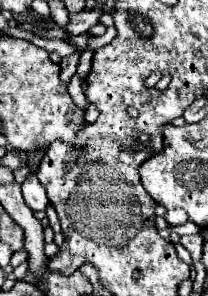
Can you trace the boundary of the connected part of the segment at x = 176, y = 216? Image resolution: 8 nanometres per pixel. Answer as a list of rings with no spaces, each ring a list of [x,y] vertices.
[[[170,209],[170,211],[166,211],[164,219],[168,225],[184,225],[188,221],[188,215],[184,209]]]

